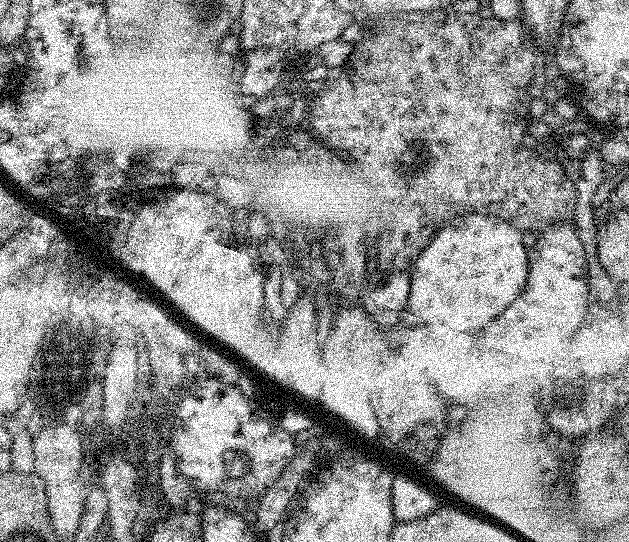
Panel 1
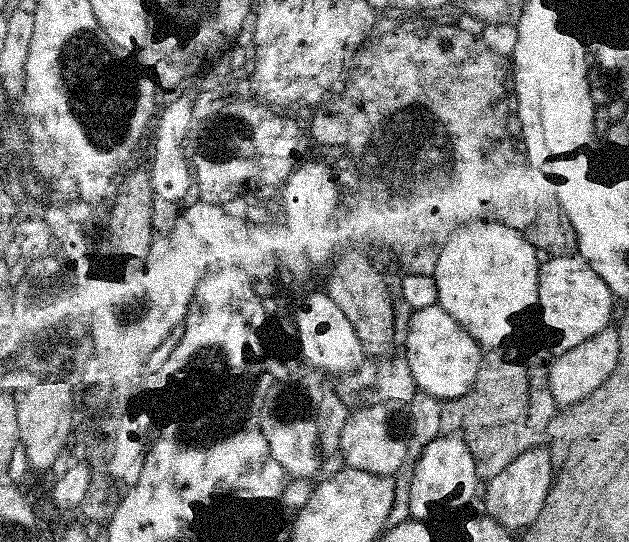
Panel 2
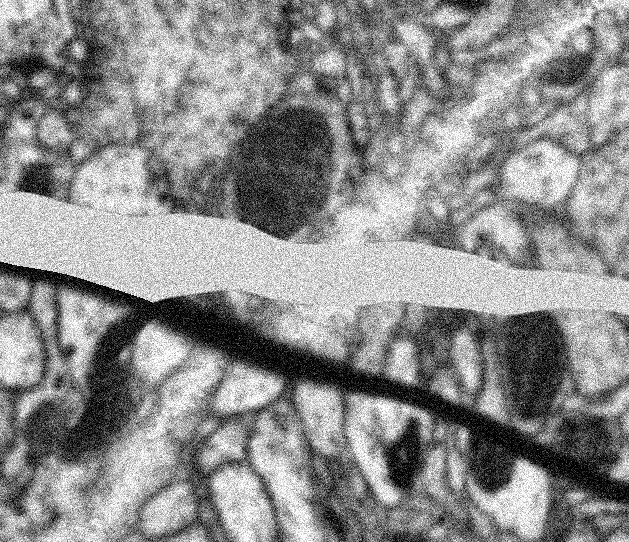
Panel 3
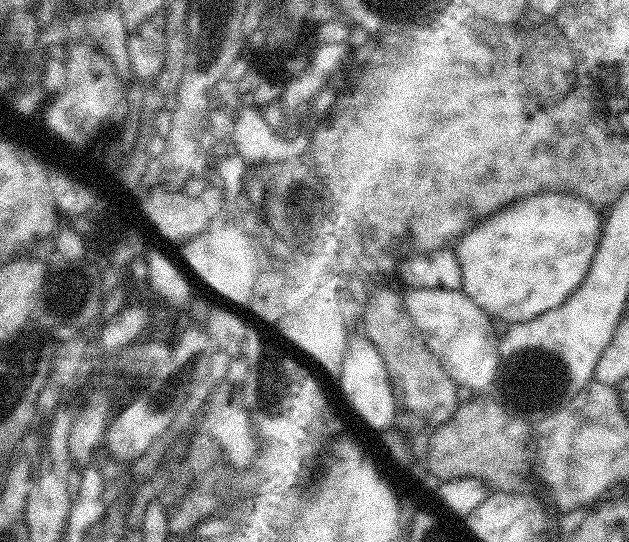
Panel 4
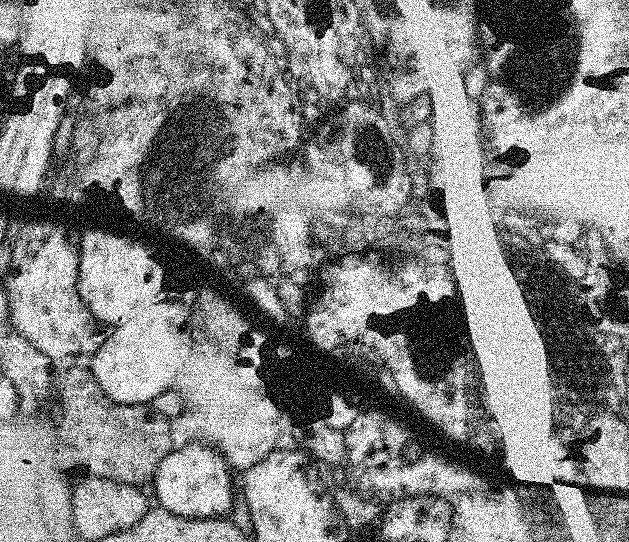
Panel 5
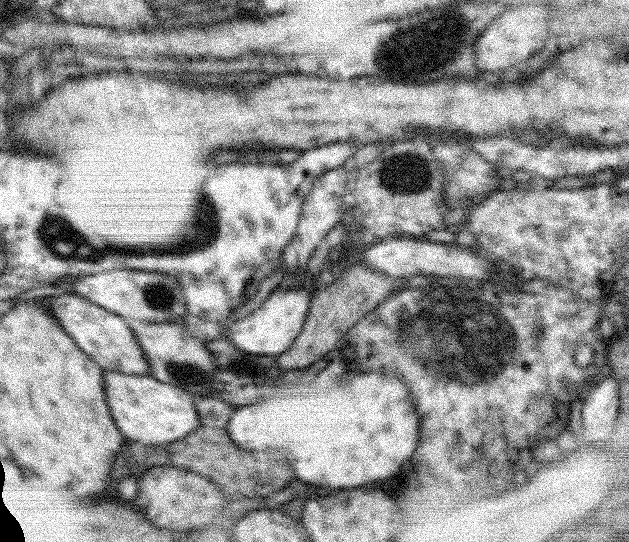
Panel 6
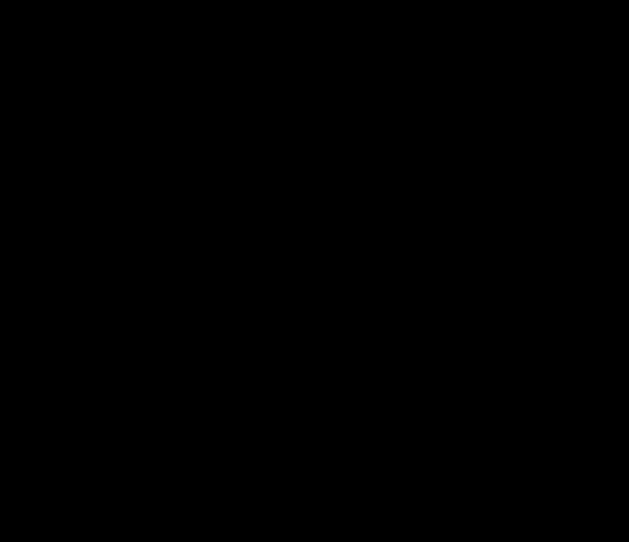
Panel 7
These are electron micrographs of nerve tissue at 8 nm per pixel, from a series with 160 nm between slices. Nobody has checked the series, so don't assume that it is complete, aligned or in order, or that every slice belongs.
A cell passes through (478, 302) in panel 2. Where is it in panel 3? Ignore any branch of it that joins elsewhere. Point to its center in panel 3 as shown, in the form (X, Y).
(120, 202)

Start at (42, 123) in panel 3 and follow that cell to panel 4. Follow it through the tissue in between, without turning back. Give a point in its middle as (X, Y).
(546, 362)

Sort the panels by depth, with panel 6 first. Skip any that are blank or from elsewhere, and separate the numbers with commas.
6, 2, 5, 1, 4, 3

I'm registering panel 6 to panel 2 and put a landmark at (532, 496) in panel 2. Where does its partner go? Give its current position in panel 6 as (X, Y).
(159, 501)

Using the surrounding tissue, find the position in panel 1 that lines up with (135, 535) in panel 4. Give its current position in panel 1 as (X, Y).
(162, 533)

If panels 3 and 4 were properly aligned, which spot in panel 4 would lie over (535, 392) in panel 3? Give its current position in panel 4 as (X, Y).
(69, 310)

